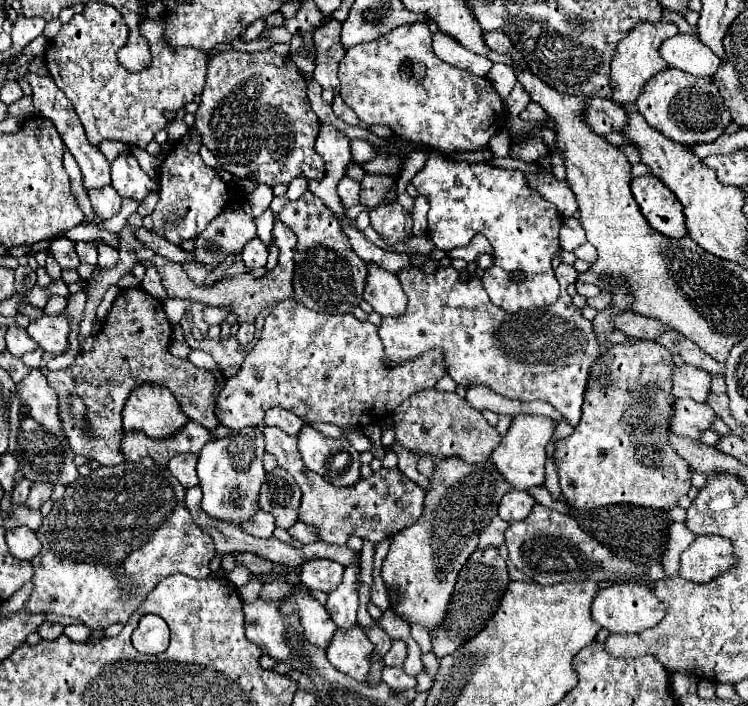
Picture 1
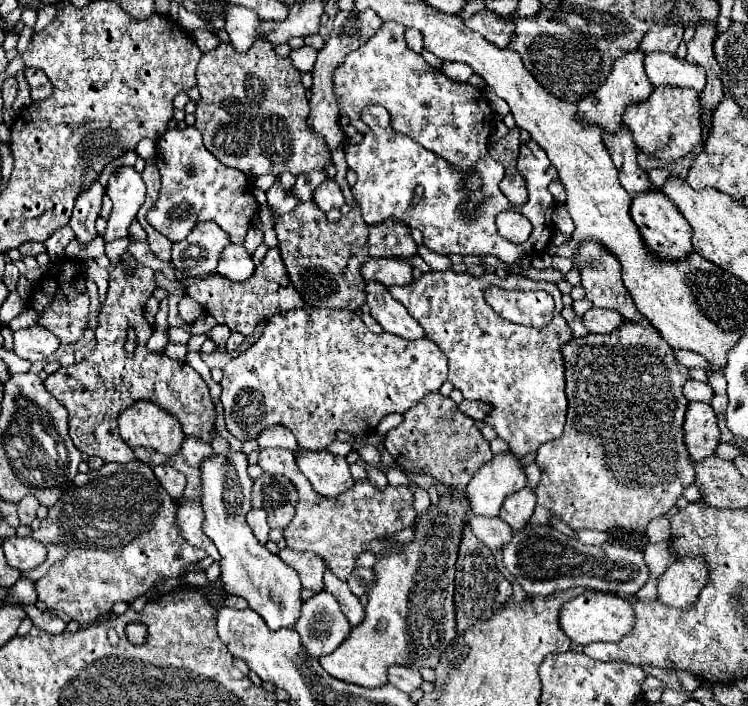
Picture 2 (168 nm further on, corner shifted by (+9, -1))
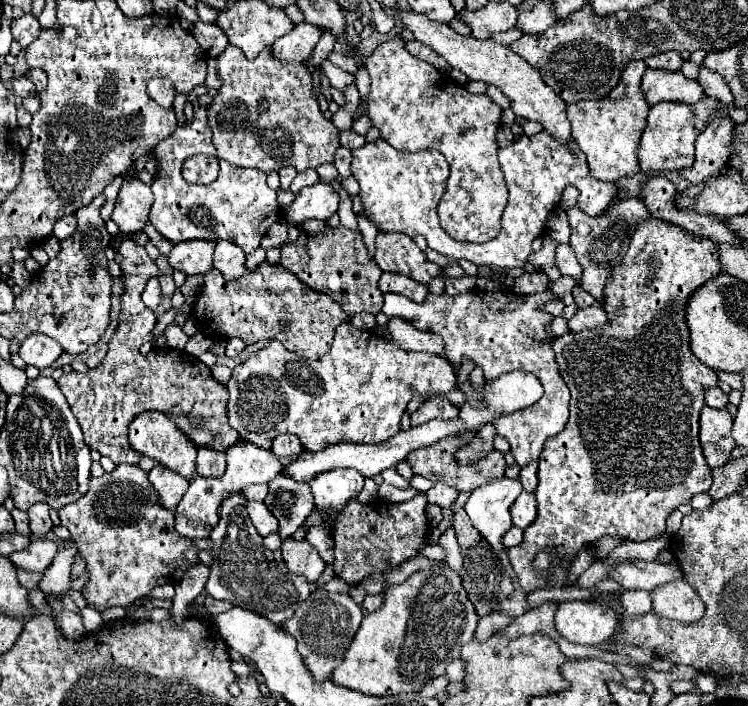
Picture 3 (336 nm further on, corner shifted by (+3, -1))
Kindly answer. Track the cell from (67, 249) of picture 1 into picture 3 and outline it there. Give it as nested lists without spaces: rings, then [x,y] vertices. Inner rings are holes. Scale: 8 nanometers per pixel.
[[[69,214],[69,216],[61,216],[53,228],[53,234],[63,240],[63,238],[69,238],[73,232],[75,232],[75,226],[77,226],[77,218],[75,214]]]

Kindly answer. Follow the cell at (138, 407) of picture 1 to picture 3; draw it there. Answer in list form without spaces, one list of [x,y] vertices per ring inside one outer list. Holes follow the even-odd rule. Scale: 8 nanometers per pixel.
[[[143,412],[143,414],[139,414],[129,424],[129,444],[141,456],[153,458],[155,462],[163,464],[165,468],[181,474],[185,480],[191,480],[191,476],[195,474],[197,448],[193,448],[193,444],[189,444],[185,440],[183,432],[165,414],[161,414],[161,412]]]

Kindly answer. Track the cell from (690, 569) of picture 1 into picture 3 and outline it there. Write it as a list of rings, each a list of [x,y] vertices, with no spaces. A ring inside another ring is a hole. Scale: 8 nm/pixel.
[[[677,580],[673,584],[665,584],[661,588],[651,590],[653,612],[661,618],[669,618],[683,624],[695,624],[703,618],[705,606],[693,586],[687,580]]]

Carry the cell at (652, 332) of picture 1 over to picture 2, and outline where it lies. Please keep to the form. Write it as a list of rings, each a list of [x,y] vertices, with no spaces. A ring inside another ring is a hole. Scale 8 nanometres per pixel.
[[[595,306],[591,310],[587,310],[587,314],[583,316],[585,328],[589,328],[589,332],[593,332],[593,334],[611,334],[623,322],[625,322],[625,318],[619,312],[615,312],[615,310],[599,310]]]

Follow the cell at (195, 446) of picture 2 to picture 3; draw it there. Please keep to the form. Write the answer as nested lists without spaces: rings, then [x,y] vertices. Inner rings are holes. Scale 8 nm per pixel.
[[[199,448],[199,454],[197,454],[197,472],[201,476],[223,476],[225,468],[227,468],[227,462],[225,462],[227,454],[225,452],[209,452],[205,448]]]

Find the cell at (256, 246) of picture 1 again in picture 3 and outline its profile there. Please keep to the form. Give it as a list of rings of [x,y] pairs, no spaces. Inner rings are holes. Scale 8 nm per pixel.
[[[217,242],[215,256],[213,256],[213,268],[219,270],[225,280],[237,280],[237,276],[243,276],[247,272],[245,254],[241,252],[241,248],[229,242]]]

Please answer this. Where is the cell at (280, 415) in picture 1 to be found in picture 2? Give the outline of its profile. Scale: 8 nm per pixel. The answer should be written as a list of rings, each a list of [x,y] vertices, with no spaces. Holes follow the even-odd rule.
[[[275,424],[275,426],[265,428],[259,434],[257,442],[259,442],[261,448],[287,448],[287,450],[297,450],[299,448],[293,432],[283,424]]]

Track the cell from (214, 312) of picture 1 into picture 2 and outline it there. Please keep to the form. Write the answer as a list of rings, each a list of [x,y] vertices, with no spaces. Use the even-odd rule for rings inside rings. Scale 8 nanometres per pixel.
[[[187,296],[181,298],[181,302],[179,302],[179,314],[181,314],[181,318],[183,318],[187,324],[195,322],[203,312],[205,312],[203,306],[199,306],[197,302],[193,302],[191,298],[187,298]]]

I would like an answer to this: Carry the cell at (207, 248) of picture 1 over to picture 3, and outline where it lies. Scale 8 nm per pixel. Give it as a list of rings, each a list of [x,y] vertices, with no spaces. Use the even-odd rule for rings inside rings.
[[[193,240],[193,242],[181,242],[175,244],[169,252],[169,264],[173,270],[179,270],[187,276],[191,274],[205,274],[211,268],[213,262],[213,242],[205,240]]]

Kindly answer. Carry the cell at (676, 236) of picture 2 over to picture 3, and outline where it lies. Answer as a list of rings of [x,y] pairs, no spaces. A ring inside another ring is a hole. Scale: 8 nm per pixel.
[[[649,218],[645,222],[641,222],[637,226],[637,232],[633,232],[631,236],[631,244],[629,244],[629,250],[627,254],[623,256],[621,264],[611,270],[607,282],[605,282],[605,292],[603,292],[603,310],[607,312],[607,322],[601,326],[601,328],[595,328],[595,330],[583,330],[579,334],[563,334],[559,338],[555,338],[551,342],[551,348],[557,356],[557,364],[559,364],[559,374],[561,378],[565,380],[569,392],[571,392],[571,400],[569,400],[569,422],[565,426],[563,432],[551,436],[549,440],[545,440],[545,446],[543,446],[543,452],[539,456],[539,486],[535,490],[535,498],[537,498],[537,518],[535,522],[525,530],[525,542],[521,546],[515,546],[515,548],[509,548],[507,554],[509,554],[509,562],[515,570],[515,576],[521,584],[521,588],[525,588],[525,592],[533,592],[533,590],[539,590],[539,588],[545,588],[549,584],[547,576],[533,568],[533,558],[535,554],[541,550],[541,548],[551,548],[555,544],[559,544],[557,548],[565,550],[567,556],[575,556],[585,544],[593,544],[597,542],[599,538],[603,536],[619,536],[619,538],[625,538],[625,540],[633,540],[633,542],[645,542],[645,540],[651,540],[651,538],[657,538],[661,534],[665,534],[665,522],[667,518],[671,516],[671,512],[681,506],[681,504],[687,504],[695,494],[701,494],[701,492],[707,492],[713,484],[713,478],[711,478],[711,468],[703,456],[703,450],[701,450],[701,444],[699,444],[699,414],[705,406],[705,390],[711,390],[711,388],[717,388],[719,384],[719,378],[715,374],[715,370],[709,370],[707,364],[699,362],[697,356],[691,352],[689,348],[689,328],[687,328],[687,320],[685,320],[685,308],[689,304],[689,298],[693,296],[693,292],[697,288],[701,288],[705,282],[709,282],[711,278],[719,276],[721,274],[721,260],[719,260],[719,248],[711,242],[711,240],[705,240],[705,238],[699,238],[699,236],[689,236],[687,230],[679,228],[679,226],[673,226],[669,222],[663,222],[663,220],[655,220],[655,218]]]

